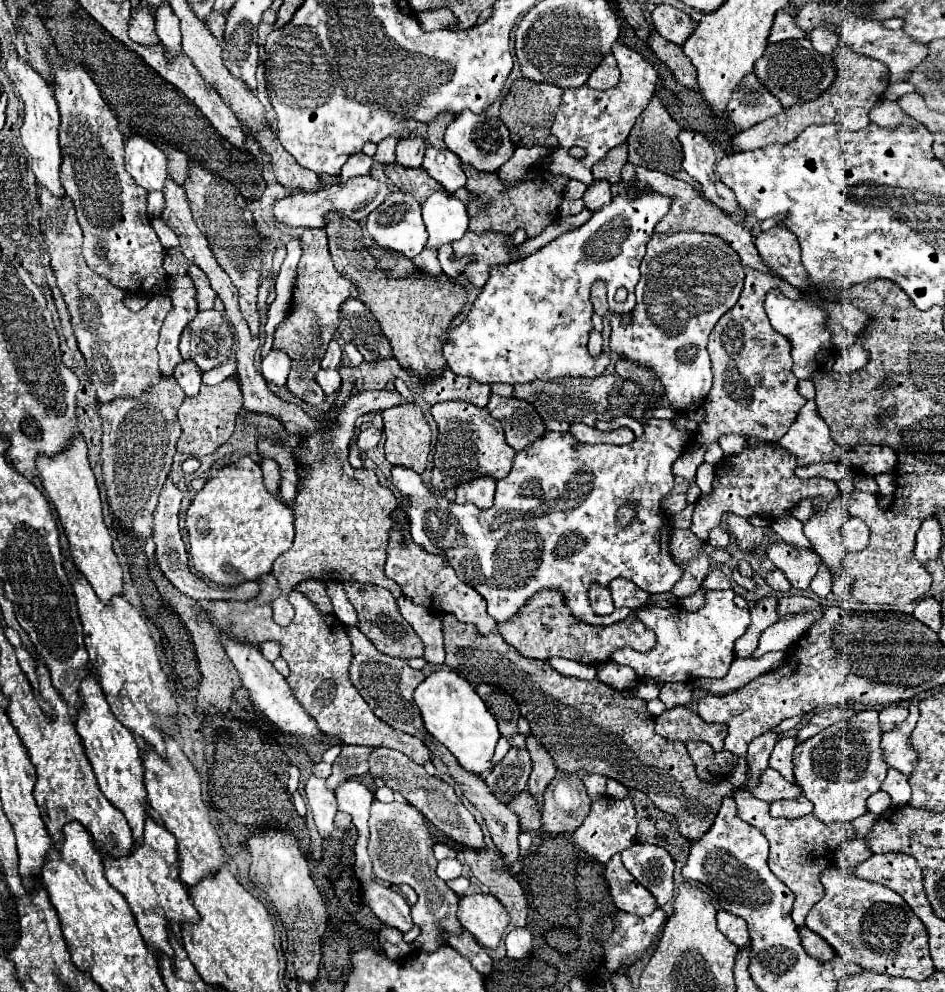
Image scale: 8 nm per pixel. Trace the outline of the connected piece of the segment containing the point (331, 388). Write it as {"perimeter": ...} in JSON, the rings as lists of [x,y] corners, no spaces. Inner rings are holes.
{"perimeter":[[[321,369],[315,375],[315,379],[321,385],[321,389],[325,391],[325,395],[335,395],[339,391],[339,387],[341,387],[341,375],[339,375],[339,371],[323,371]]]}

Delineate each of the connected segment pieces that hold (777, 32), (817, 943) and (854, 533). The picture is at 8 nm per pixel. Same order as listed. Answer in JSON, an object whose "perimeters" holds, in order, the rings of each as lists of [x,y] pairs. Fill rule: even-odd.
{"perimeters":[[[[781,9],[775,15],[775,21],[773,21],[773,27],[769,33],[769,43],[779,43],[785,39],[799,39],[799,37],[805,37],[805,33],[793,23],[793,15],[789,15],[787,11]]],[[[801,927],[799,933],[801,933],[801,943],[803,943],[805,951],[807,951],[813,959],[817,959],[817,961],[821,961],[821,963],[829,963],[829,961],[835,957],[833,947],[829,947],[829,943],[825,943],[825,939],[817,937],[817,935],[815,935],[813,931],[809,931],[807,927]]],[[[851,517],[843,524],[843,539],[847,551],[861,551],[869,541],[869,527],[860,518]]]]}

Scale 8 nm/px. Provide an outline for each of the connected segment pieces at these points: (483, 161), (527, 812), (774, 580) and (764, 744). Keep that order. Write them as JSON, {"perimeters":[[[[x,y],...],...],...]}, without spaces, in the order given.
{"perimeters":[[[[463,111],[455,117],[455,121],[445,131],[445,145],[449,151],[459,155],[459,159],[479,171],[491,171],[497,173],[513,155],[515,147],[509,139],[509,131],[503,127],[503,123],[489,113],[475,115],[471,111]]],[[[527,791],[517,795],[509,803],[509,809],[519,817],[519,829],[521,831],[535,833],[541,827],[541,813],[539,813],[537,801],[533,801],[533,797],[527,795]]],[[[777,569],[767,573],[765,581],[767,581],[767,585],[771,585],[775,591],[781,591],[781,593],[787,593],[791,589],[791,583],[785,579],[783,571],[777,571]]],[[[763,733],[759,737],[755,737],[751,743],[749,743],[749,749],[747,749],[747,767],[749,767],[749,779],[743,783],[743,791],[753,791],[757,787],[757,781],[761,777],[761,773],[769,767],[769,755],[771,755],[771,749],[775,745],[775,739],[779,735],[777,733]]]]}

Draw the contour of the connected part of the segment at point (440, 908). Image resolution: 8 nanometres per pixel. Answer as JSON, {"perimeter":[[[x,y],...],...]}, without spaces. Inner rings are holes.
{"perimeter":[[[373,801],[371,805],[371,817],[369,817],[369,845],[377,845],[377,849],[385,849],[381,853],[371,855],[373,861],[373,873],[377,877],[377,865],[397,865],[397,873],[391,873],[391,883],[407,883],[411,887],[415,887],[419,893],[419,901],[411,907],[411,917],[413,923],[421,929],[421,935],[413,941],[413,949],[415,951],[437,951],[439,947],[447,945],[445,941],[445,933],[451,935],[459,935],[461,923],[457,921],[457,905],[459,905],[459,897],[455,891],[451,891],[447,887],[445,881],[437,879],[435,869],[437,869],[437,861],[433,857],[433,839],[431,833],[427,829],[425,817],[411,807],[409,803],[381,803],[381,801]]]}

